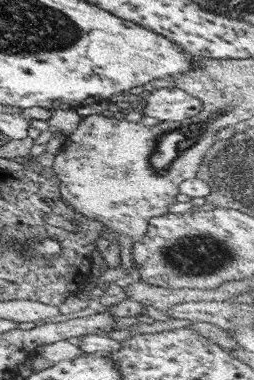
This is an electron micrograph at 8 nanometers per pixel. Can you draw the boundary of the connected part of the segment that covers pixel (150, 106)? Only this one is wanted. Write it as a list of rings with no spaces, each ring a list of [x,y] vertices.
[[[183,87],[159,88],[141,98],[144,117],[153,117],[159,122],[183,121],[201,111],[201,102],[187,95]]]

